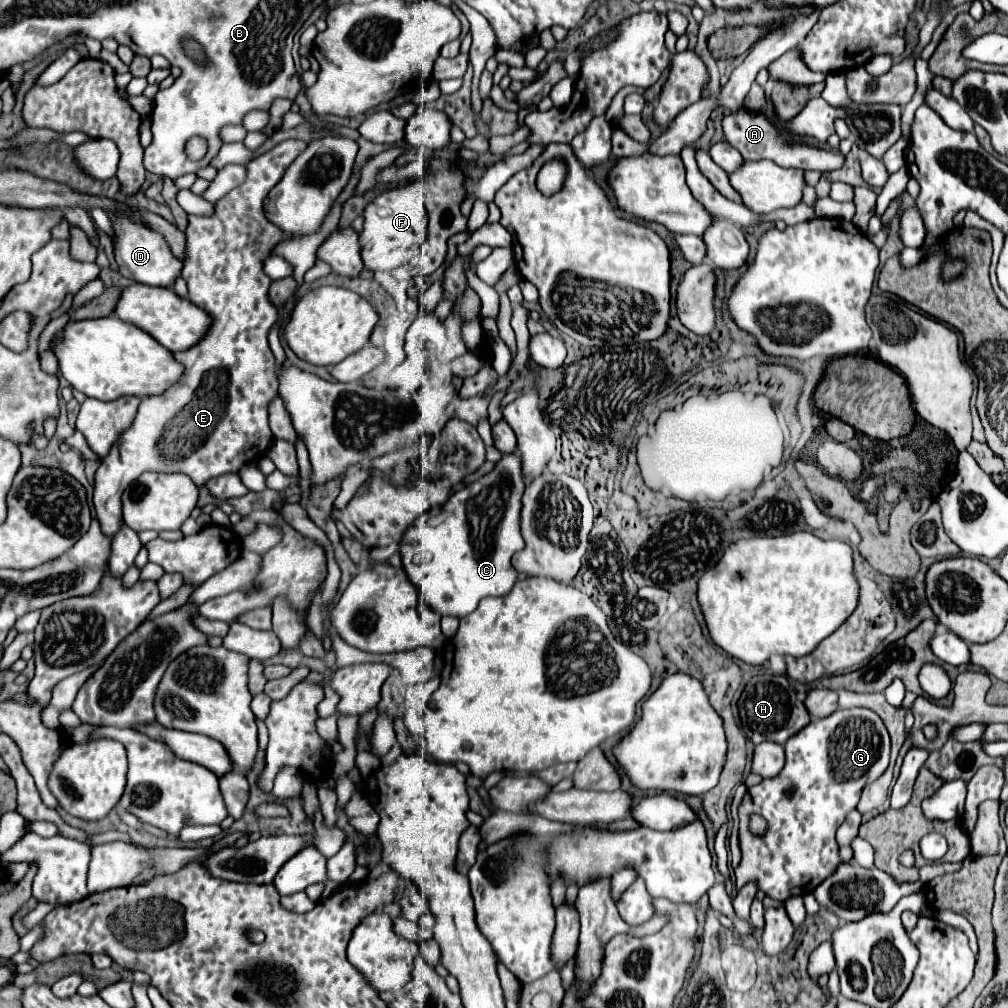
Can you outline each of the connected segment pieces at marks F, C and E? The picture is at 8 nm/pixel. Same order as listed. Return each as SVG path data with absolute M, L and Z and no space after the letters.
M404 184L394 190L386 190L376 196L362 212L364 228L360 232L360 256L368 270L392 270L400 266L402 260L414 254L416 244L427 239L428 212L424 198L416 190L418 184Z
M518 452L502 454L494 464L494 470L480 476L476 482L468 484L464 490L454 492L446 504L430 508L418 520L410 524L400 542L402 566L414 586L420 590L418 612L432 608L441 617L464 618L476 610L478 602L486 596L506 596L518 580L518 572L512 568L512 554L524 548L524 538L520 534L520 510L524 494L524 474L522 460Z
M284 140L272 150L260 154L258 158L246 164L246 178L240 186L232 188L224 198L214 204L214 212L210 216L192 216L188 214L186 226L186 252L184 252L184 268L182 278L188 284L188 300L210 314L212 324L206 336L188 350L174 352L174 360L182 364L184 372L178 382L174 382L166 392L158 396L144 396L136 418L132 424L120 434L116 444L110 448L108 456L102 458L96 474L94 474L94 510L100 522L100 528L106 536L114 536L124 520L122 520L122 504L120 496L124 488L134 482L142 472L182 472L192 478L194 484L206 484L206 480L214 476L222 476L228 472L238 472L244 464L252 460L260 460L266 456L268 444L274 440L268 426L268 404L278 392L278 376L274 368L274 354L268 346L268 330L274 326L278 318L278 310L268 300L270 278L264 274L262 264L272 254L272 250L284 240L294 238L286 234L278 226L274 226L264 214L264 198L270 188L280 182L286 168L294 162L294 158L306 148L302 140Z

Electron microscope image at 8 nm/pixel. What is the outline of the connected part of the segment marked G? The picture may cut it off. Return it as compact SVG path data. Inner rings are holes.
M848 708L848 710L836 710L826 718L812 720L806 728L802 728L784 744L784 750L786 750L786 766L782 768L782 772L774 778L762 780L756 786L750 786L740 802L738 838L742 860L734 870L738 888L754 880L758 882L758 888L762 892L780 902L784 902L790 896L804 896L804 892L810 894L842 862L838 858L838 844L834 832L838 830L838 824L842 824L846 814L856 808L864 786L878 780L888 768L890 736L882 718L876 712L868 708ZM752 812L766 818L768 822L766 836L752 836L748 832L748 816Z

